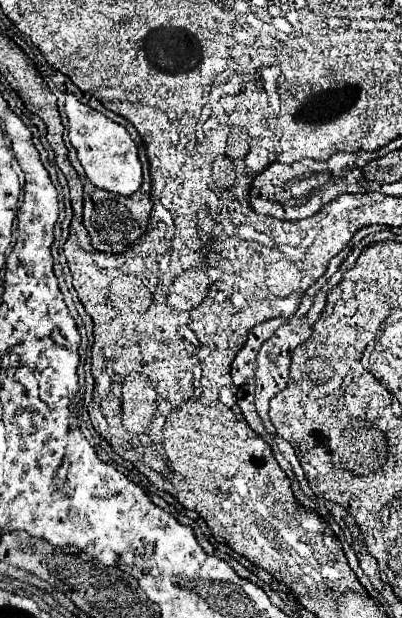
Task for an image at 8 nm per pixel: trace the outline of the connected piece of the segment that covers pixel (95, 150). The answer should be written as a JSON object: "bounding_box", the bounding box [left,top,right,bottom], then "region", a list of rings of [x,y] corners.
{"bounding_box":[65,95,143,197],"region":[[[67,95],[65,113],[69,119],[69,141],[77,149],[77,159],[83,165],[87,179],[95,187],[123,197],[129,197],[139,191],[143,171],[137,155],[137,143],[131,139],[127,129],[107,119],[103,113],[91,109],[89,105],[81,103],[75,95]]]}

